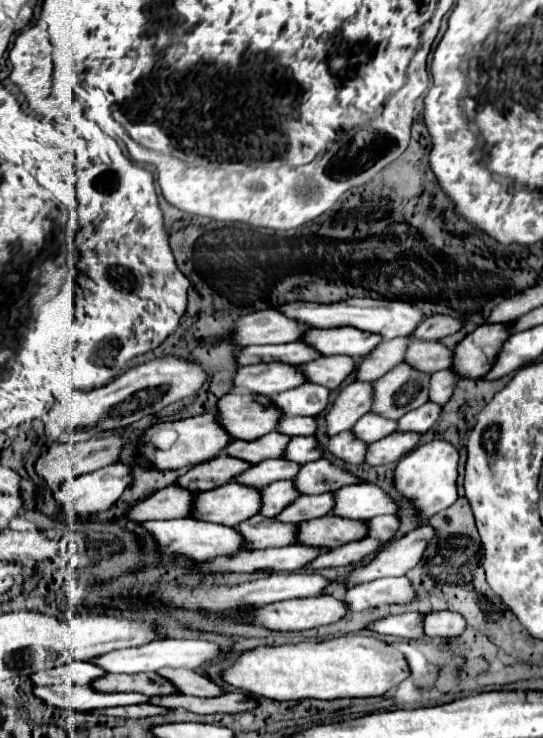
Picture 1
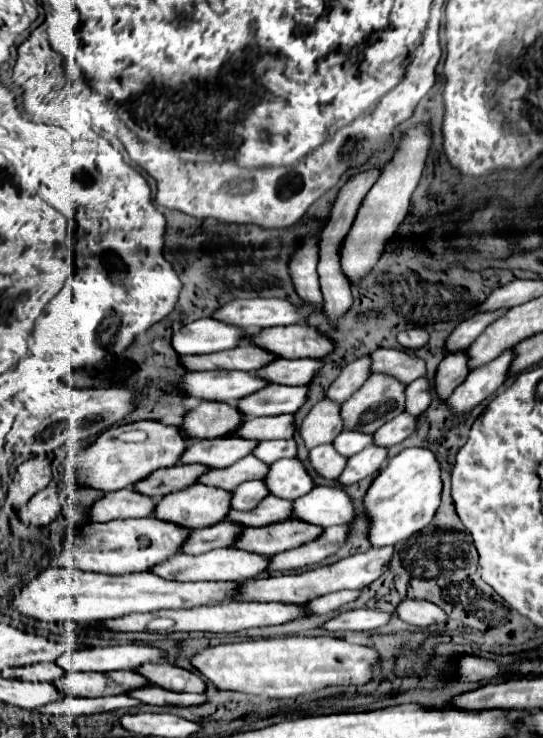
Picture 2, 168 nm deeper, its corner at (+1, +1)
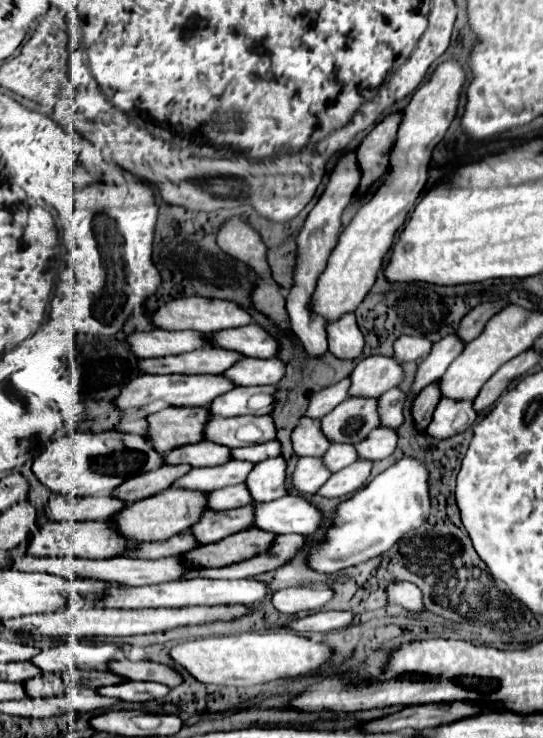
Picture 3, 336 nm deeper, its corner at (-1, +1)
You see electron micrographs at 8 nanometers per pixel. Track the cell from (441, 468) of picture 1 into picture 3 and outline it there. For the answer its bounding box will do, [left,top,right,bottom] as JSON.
[309,456,429,574]

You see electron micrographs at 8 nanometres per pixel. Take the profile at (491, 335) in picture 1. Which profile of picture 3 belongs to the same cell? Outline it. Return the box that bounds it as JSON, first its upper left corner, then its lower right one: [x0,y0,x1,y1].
[413,382,441,430]

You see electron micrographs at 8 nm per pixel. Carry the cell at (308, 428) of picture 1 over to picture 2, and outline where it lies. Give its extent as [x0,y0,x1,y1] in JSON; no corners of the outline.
[233,414,295,442]

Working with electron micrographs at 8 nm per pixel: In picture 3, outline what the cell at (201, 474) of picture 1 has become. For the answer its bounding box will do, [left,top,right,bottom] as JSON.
[111,464,189,504]

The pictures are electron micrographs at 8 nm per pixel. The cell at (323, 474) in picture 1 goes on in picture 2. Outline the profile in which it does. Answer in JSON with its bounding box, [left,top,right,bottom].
[263,458,313,500]

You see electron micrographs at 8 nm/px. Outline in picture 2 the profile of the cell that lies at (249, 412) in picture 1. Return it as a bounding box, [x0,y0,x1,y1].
[181,402,243,438]

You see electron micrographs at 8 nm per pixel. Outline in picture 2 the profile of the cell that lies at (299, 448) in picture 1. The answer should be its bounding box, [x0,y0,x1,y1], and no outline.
[251,440,297,464]

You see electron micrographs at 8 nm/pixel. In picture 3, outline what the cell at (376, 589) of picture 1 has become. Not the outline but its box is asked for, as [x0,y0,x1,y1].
[273,588,333,616]

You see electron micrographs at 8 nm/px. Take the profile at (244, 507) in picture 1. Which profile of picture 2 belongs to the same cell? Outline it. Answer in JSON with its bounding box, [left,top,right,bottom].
[153,484,229,528]

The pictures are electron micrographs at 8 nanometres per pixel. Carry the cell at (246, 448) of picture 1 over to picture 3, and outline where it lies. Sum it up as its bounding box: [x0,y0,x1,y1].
[167,440,231,468]

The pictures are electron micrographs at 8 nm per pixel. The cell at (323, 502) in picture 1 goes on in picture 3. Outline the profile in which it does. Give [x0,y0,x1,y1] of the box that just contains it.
[191,504,255,544]

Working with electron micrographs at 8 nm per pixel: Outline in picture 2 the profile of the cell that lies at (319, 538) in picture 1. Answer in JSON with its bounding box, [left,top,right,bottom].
[233,520,323,556]

